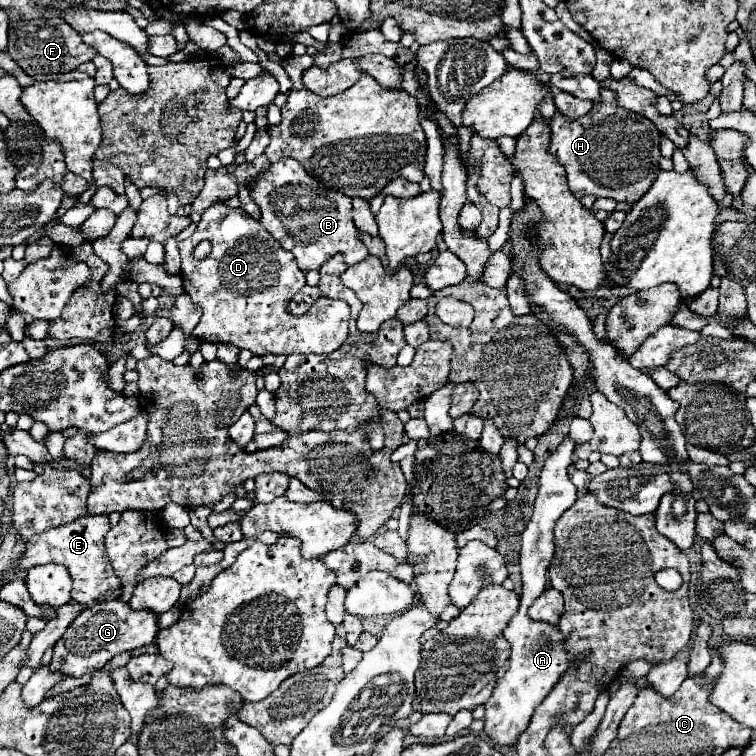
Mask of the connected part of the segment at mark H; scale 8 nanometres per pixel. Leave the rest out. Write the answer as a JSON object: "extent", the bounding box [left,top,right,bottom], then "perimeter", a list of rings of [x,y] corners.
{"extent":[550,110,660,204],"perimeter":[[[624,110],[624,118],[620,118],[620,120],[622,122],[614,122],[616,124],[614,128],[608,128],[612,122],[586,122],[586,116],[582,116],[578,120],[566,120],[560,112],[554,114],[550,152],[564,164],[566,174],[568,174],[570,192],[576,198],[592,194],[596,198],[604,196],[604,198],[612,198],[616,202],[634,204],[648,192],[648,188],[656,180],[656,174],[660,172],[660,168],[658,168],[660,132],[656,130],[656,126],[652,126],[652,122],[648,122],[648,118],[628,112],[628,110]]]}

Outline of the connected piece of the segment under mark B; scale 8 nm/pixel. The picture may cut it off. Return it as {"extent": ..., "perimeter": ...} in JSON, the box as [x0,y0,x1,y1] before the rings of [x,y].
{"extent":[250,158,368,272],"perimeter":[[[282,158],[272,164],[270,170],[250,186],[250,196],[262,210],[260,224],[282,244],[284,250],[294,254],[302,272],[320,270],[320,266],[334,254],[344,254],[348,266],[368,256],[352,222],[352,200],[346,194],[328,190],[308,176],[300,162]]]}

